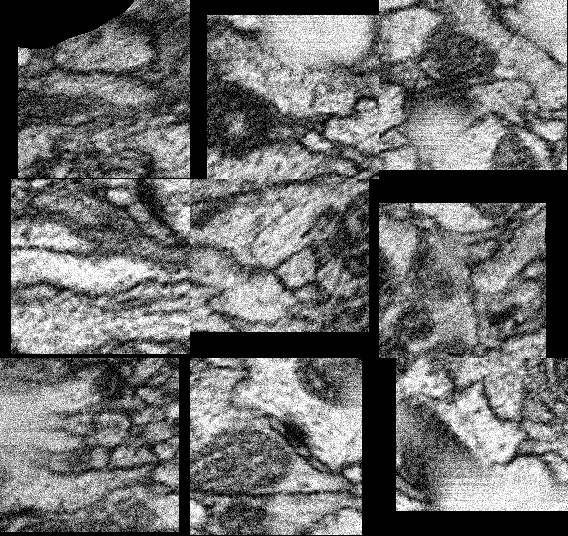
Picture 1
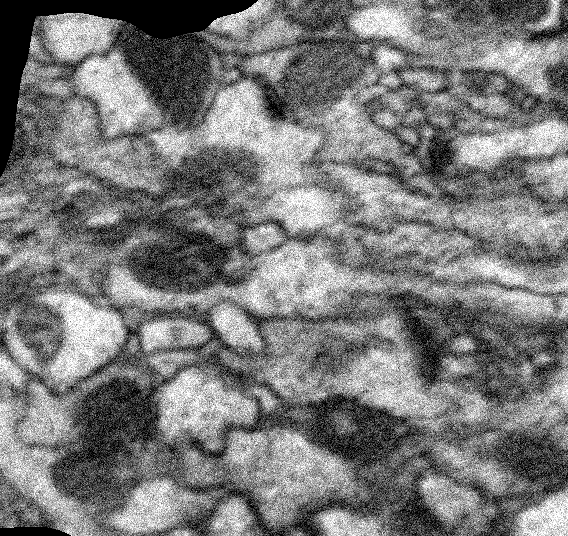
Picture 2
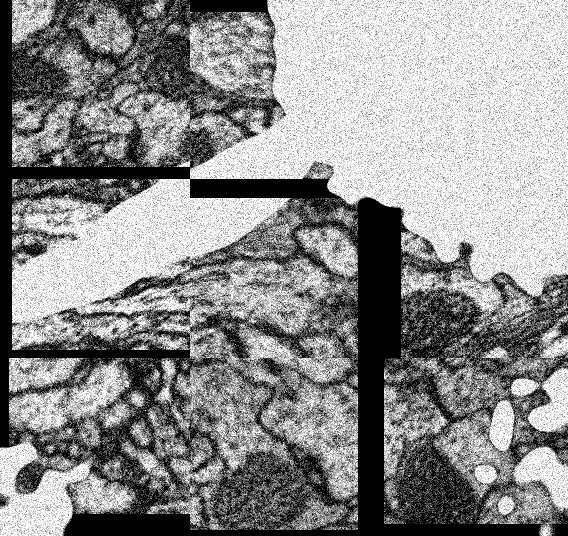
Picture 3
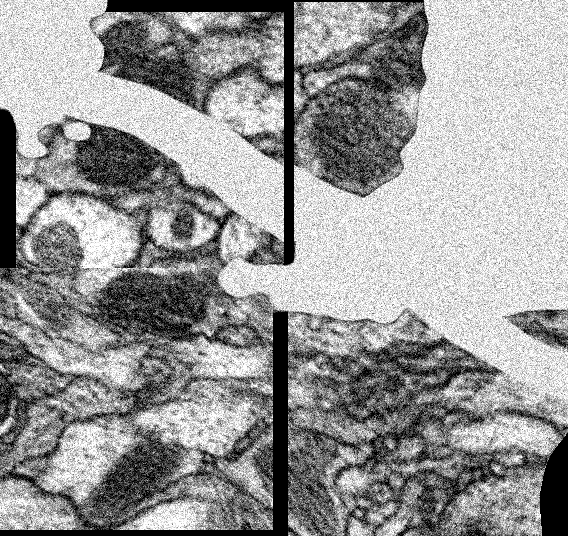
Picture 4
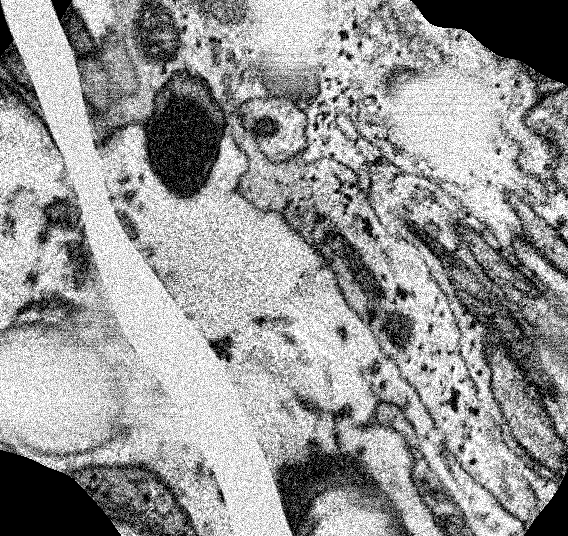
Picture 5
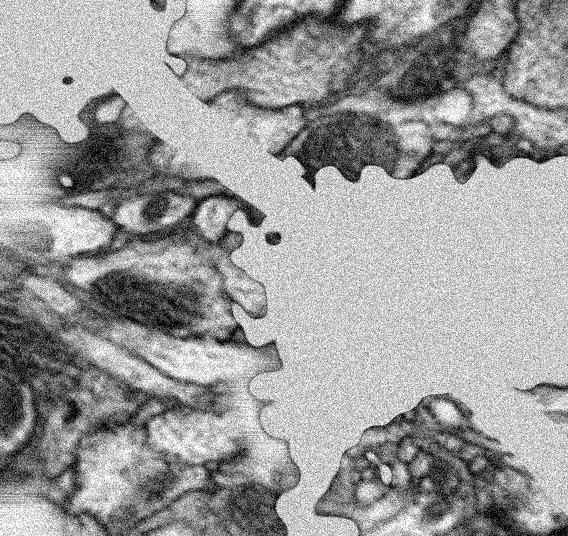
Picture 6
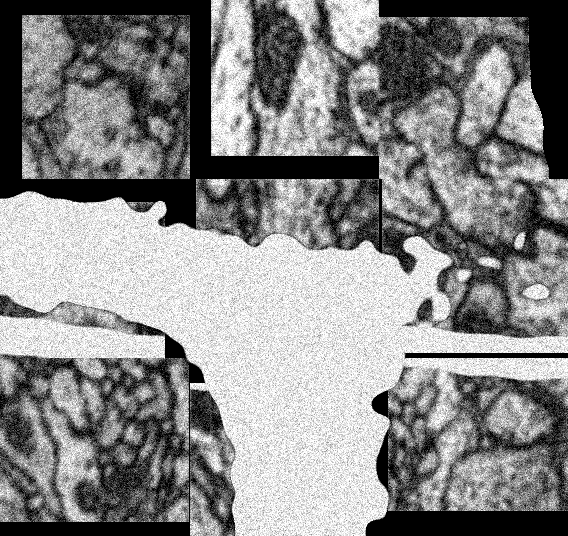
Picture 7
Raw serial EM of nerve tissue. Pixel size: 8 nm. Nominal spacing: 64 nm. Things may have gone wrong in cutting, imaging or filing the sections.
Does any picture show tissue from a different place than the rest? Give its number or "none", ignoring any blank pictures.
5

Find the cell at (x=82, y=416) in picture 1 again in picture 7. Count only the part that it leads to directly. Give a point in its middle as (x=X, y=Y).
(x=119, y=452)

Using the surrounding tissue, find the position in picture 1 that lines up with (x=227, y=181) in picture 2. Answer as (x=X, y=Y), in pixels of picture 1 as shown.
(x=330, y=368)

